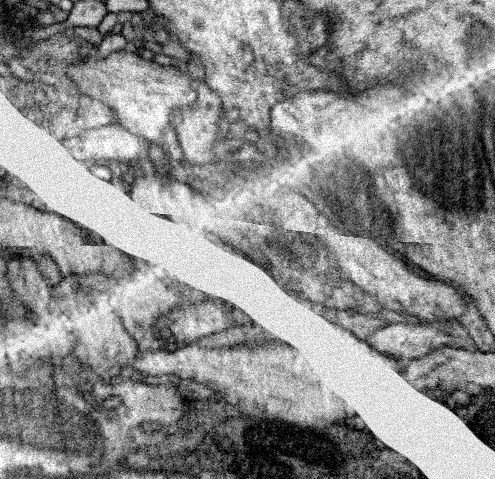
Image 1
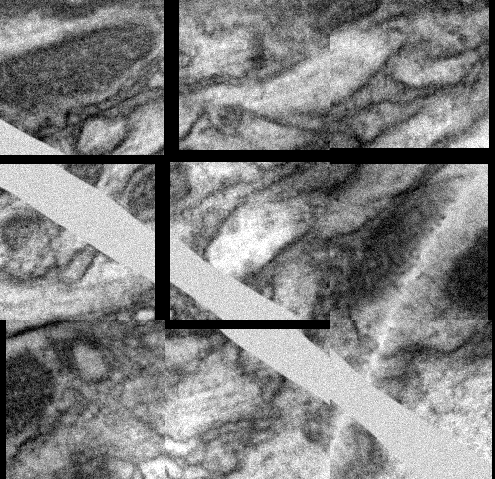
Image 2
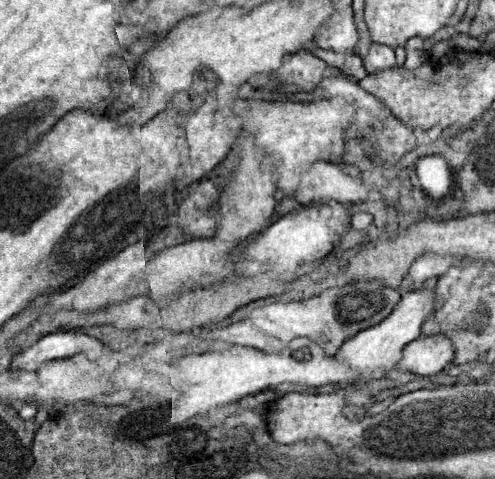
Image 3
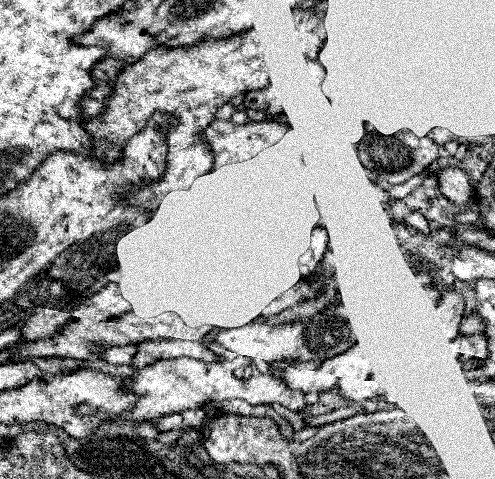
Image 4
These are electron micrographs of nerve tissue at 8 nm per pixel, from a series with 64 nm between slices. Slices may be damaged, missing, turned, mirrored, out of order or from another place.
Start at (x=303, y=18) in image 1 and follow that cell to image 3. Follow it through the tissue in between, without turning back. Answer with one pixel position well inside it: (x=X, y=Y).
(x=132, y=56)

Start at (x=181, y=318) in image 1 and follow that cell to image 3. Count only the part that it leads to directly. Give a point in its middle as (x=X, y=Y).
(x=242, y=334)

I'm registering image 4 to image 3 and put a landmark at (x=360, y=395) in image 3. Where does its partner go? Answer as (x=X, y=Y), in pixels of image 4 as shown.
(x=291, y=419)

